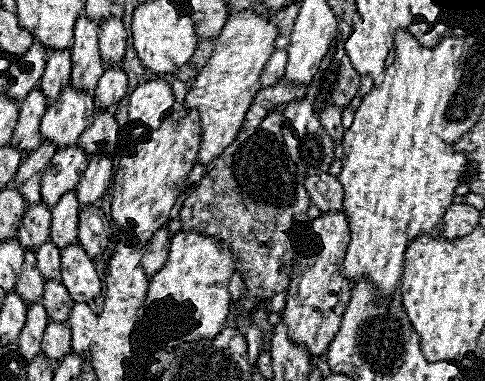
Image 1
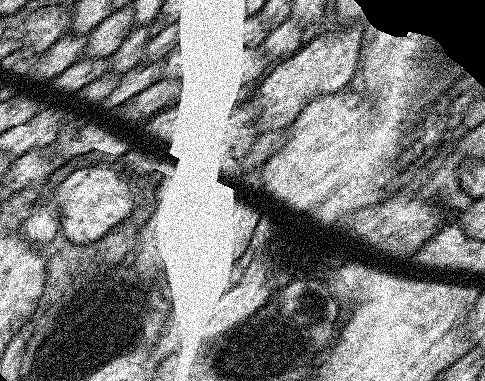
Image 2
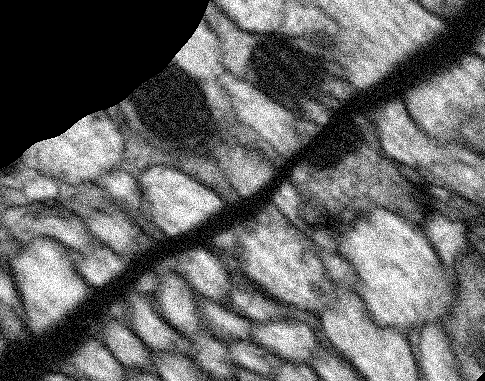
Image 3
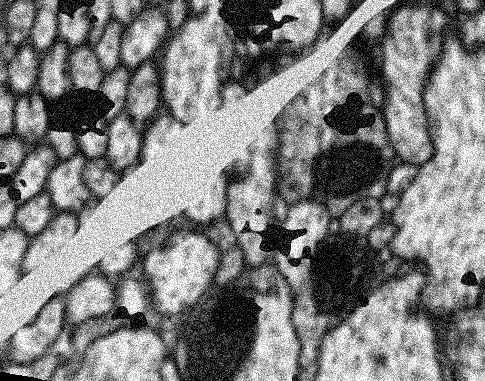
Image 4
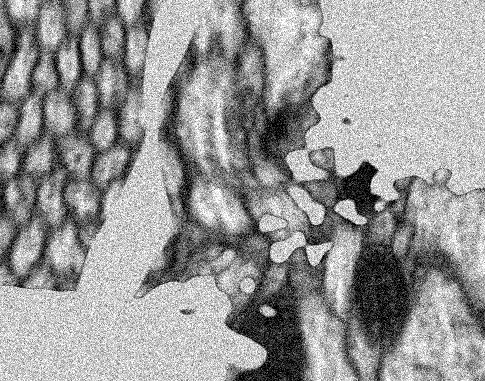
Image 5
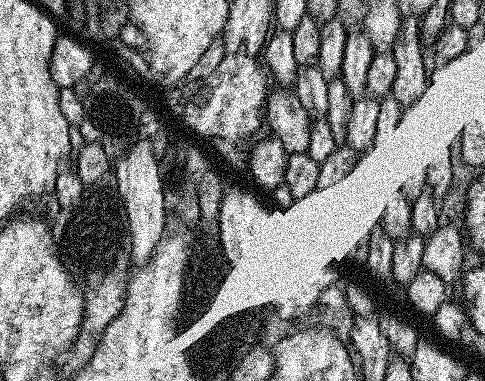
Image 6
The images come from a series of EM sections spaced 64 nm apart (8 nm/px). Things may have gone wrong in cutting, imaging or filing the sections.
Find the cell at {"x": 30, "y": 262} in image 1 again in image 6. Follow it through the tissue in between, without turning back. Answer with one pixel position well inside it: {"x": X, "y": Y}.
{"x": 339, "y": 106}

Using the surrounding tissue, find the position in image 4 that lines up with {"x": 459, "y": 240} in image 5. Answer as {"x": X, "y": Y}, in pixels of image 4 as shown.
{"x": 449, "y": 245}

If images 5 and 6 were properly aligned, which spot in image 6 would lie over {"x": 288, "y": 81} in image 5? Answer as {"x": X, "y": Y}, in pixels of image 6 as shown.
{"x": 170, "y": 66}

